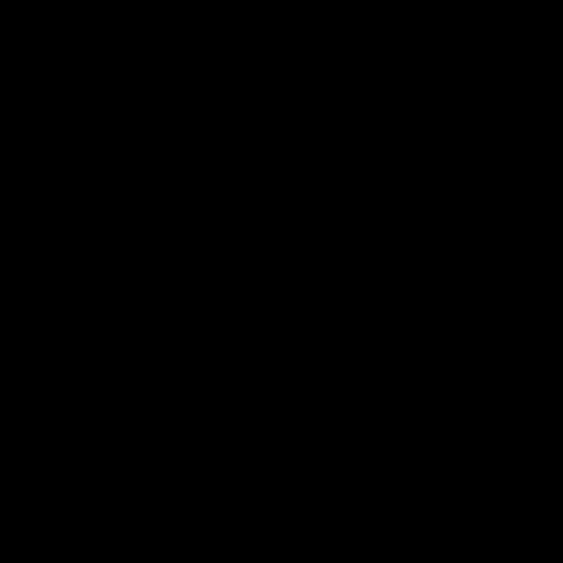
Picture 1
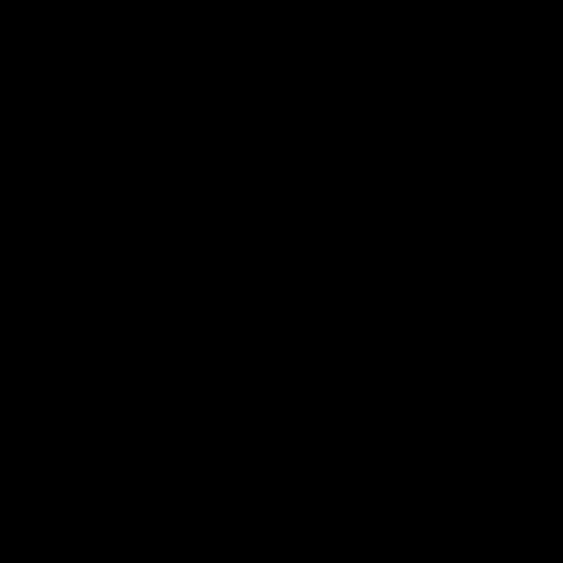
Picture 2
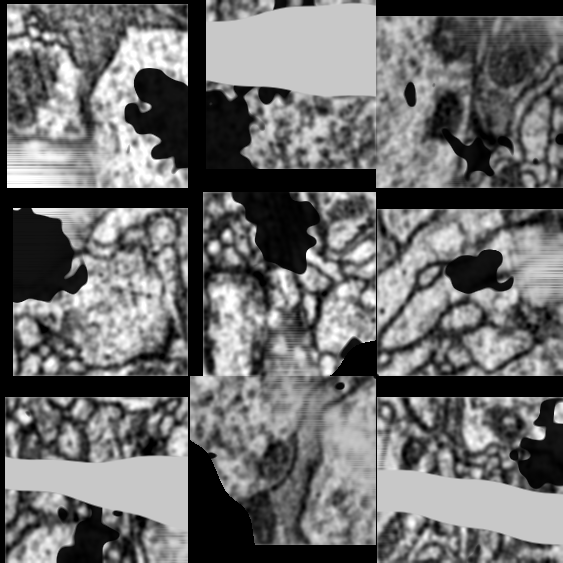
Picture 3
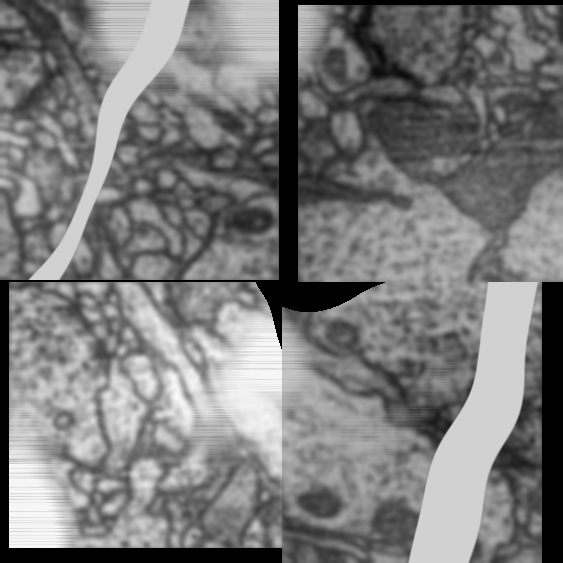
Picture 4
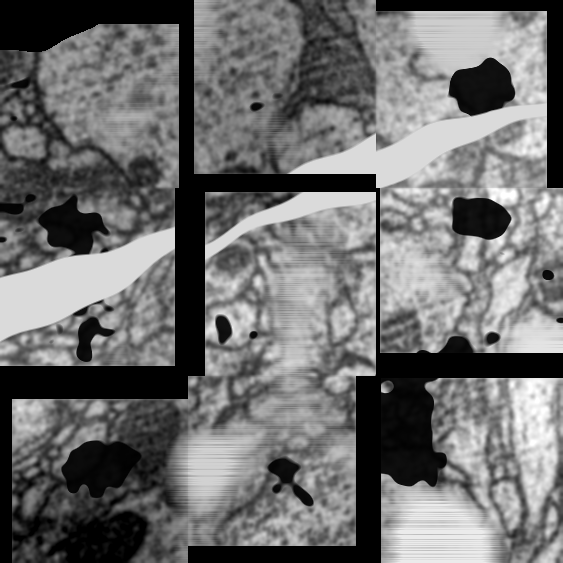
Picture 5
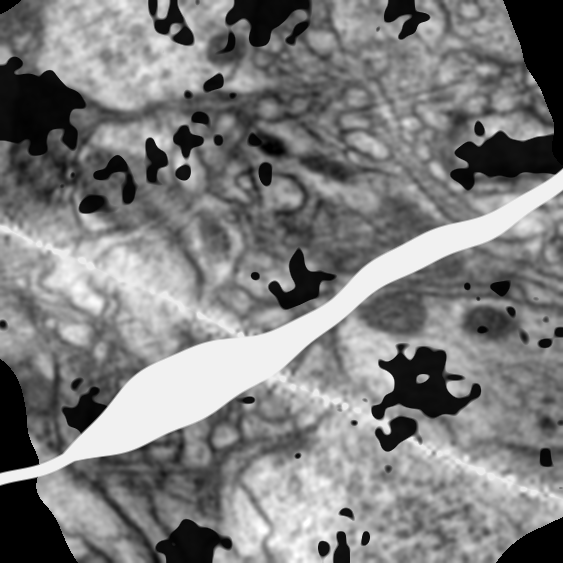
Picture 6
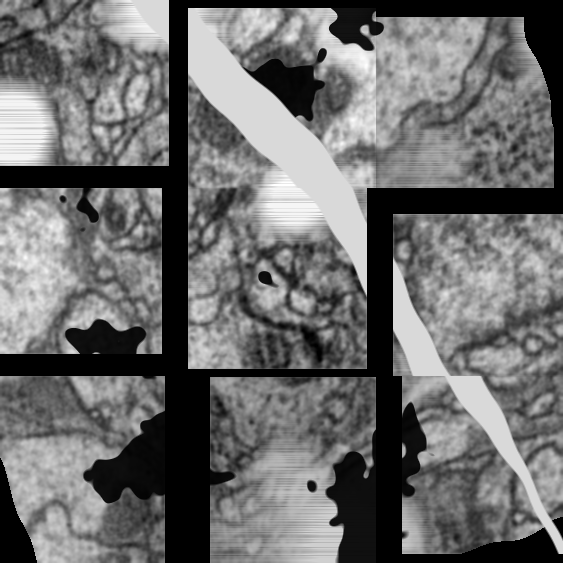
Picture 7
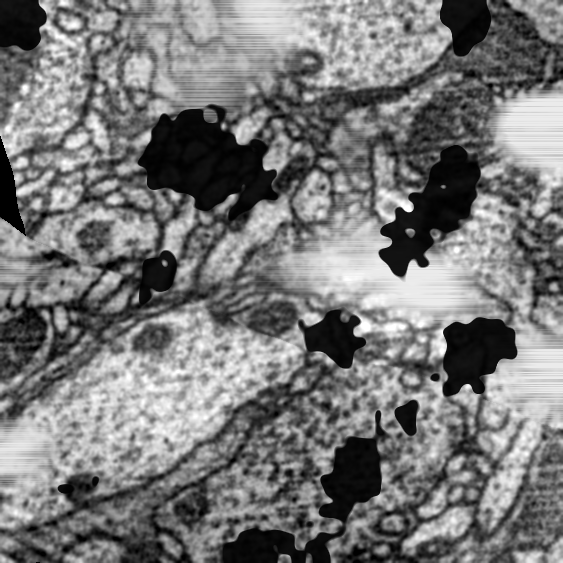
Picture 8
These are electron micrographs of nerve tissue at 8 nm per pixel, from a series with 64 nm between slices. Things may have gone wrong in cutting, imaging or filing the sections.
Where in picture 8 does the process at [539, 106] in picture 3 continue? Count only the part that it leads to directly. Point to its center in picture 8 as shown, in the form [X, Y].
[68, 283]

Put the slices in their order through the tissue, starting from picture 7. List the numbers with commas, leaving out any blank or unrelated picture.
7, 5, 3, 6, 4, 8

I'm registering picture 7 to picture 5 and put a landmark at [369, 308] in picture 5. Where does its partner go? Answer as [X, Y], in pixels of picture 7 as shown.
[204, 338]

